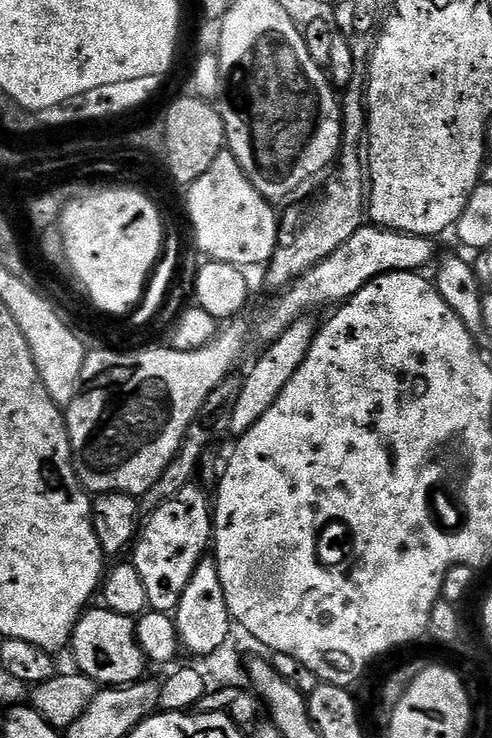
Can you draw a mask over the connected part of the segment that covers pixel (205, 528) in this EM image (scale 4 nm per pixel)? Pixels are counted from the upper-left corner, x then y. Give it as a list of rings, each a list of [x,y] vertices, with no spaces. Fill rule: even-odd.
[[[195,483],[187,484],[178,490],[178,494],[162,502],[162,506],[147,513],[131,549],[130,562],[146,586],[151,611],[175,613],[191,575],[209,551],[214,536],[214,512],[210,507],[209,493],[207,496],[196,487]]]

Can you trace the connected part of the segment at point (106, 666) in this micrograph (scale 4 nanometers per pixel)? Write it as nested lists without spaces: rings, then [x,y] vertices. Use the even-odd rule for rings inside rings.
[[[103,606],[89,607],[72,632],[70,653],[76,659],[75,667],[100,686],[135,684],[146,667],[142,650],[136,641],[136,620],[130,616],[114,614]]]

